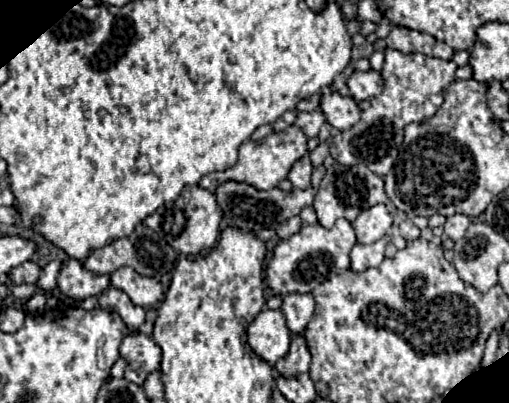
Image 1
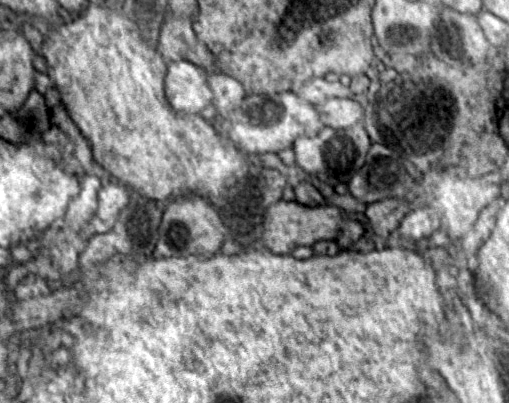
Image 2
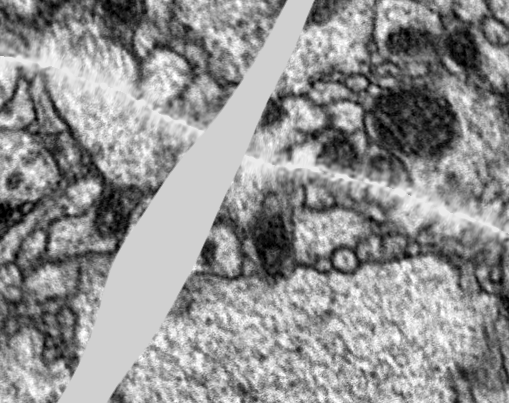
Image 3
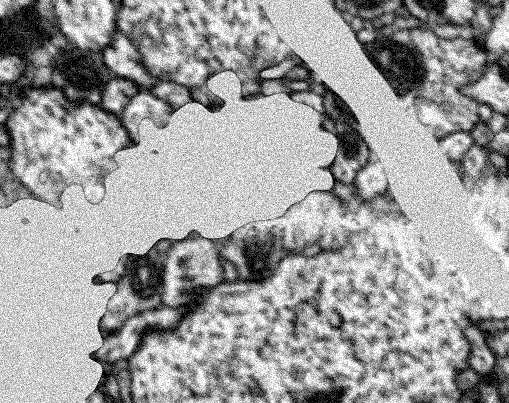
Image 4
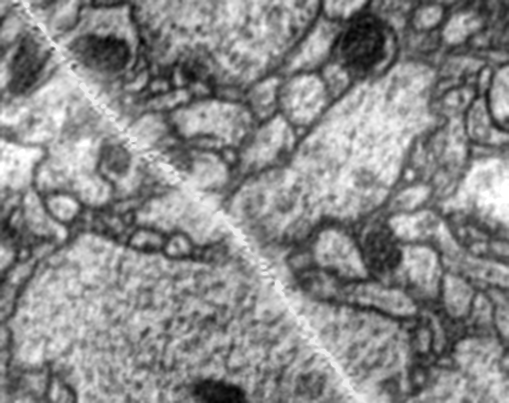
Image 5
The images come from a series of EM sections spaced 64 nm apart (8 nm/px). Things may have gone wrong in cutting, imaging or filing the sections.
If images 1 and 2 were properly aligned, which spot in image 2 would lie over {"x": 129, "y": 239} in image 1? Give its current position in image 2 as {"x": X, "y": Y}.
{"x": 133, "y": 248}

